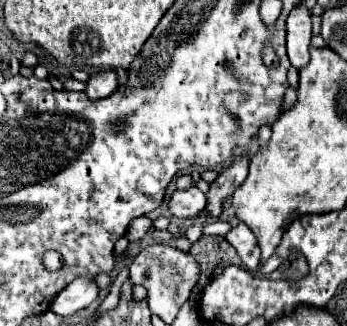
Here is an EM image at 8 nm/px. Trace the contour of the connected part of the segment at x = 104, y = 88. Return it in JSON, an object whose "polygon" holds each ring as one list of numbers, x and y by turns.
{"polygon":[[111,69,111,71,101,71,101,73,91,75,91,79,87,81,85,93,87,93,91,99,103,99,103,97,113,95,117,89,119,89,117,73]]}

